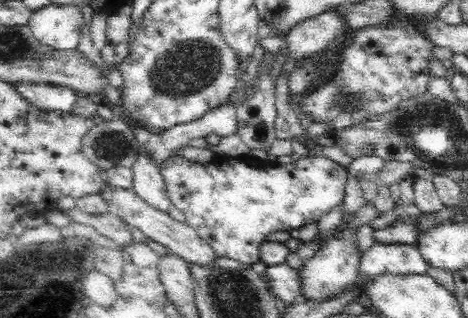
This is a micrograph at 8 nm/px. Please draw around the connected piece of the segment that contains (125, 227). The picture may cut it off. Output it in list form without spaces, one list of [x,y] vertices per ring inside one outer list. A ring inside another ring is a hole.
[[[74,207],[71,211],[64,212],[71,215],[72,222],[84,223],[93,227],[102,236],[114,241],[116,245],[125,248],[130,248],[134,243],[132,237],[132,228],[124,220],[120,219],[113,213],[102,214],[98,218],[91,218],[86,214],[83,214],[78,208]]]

